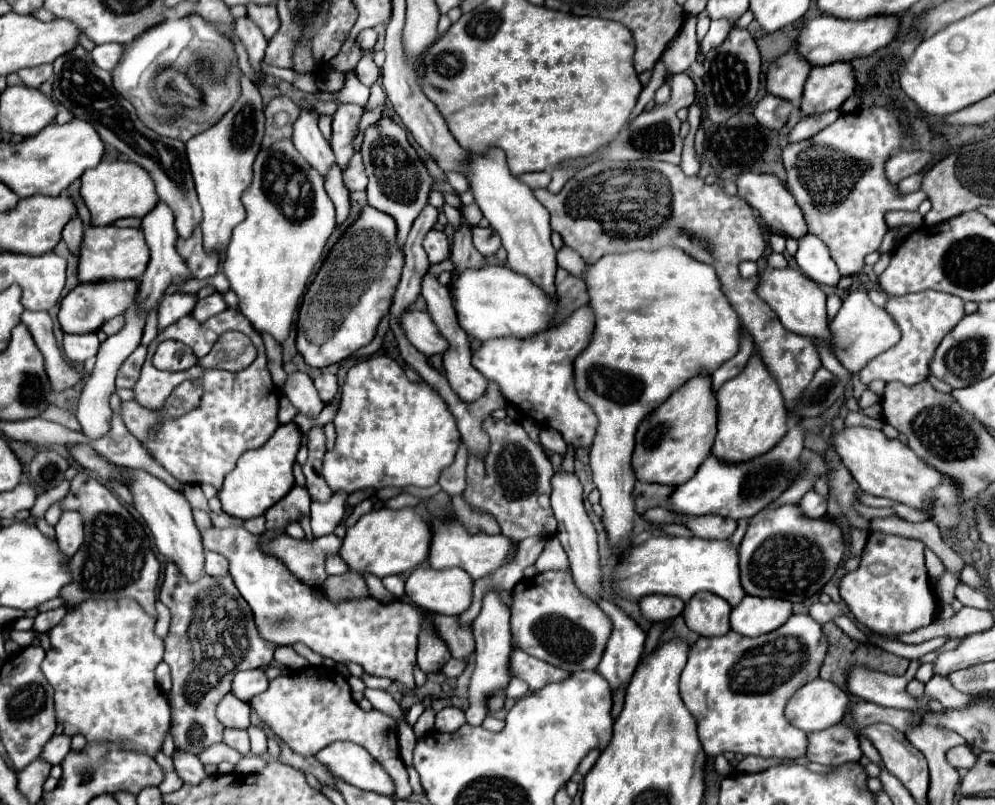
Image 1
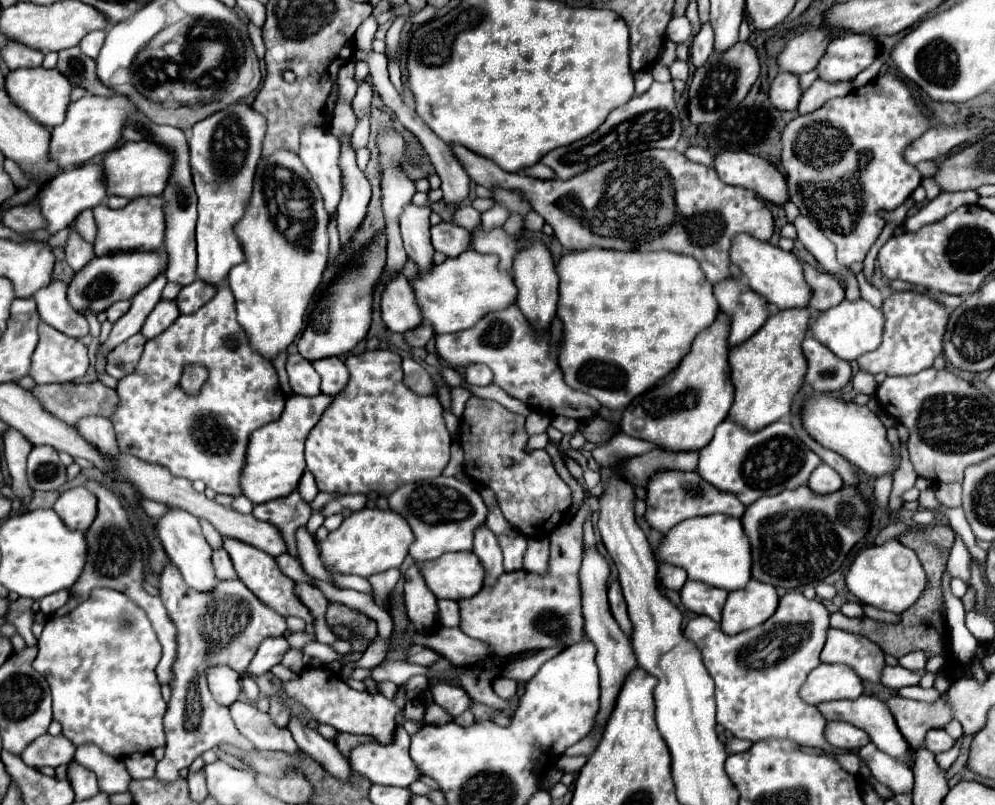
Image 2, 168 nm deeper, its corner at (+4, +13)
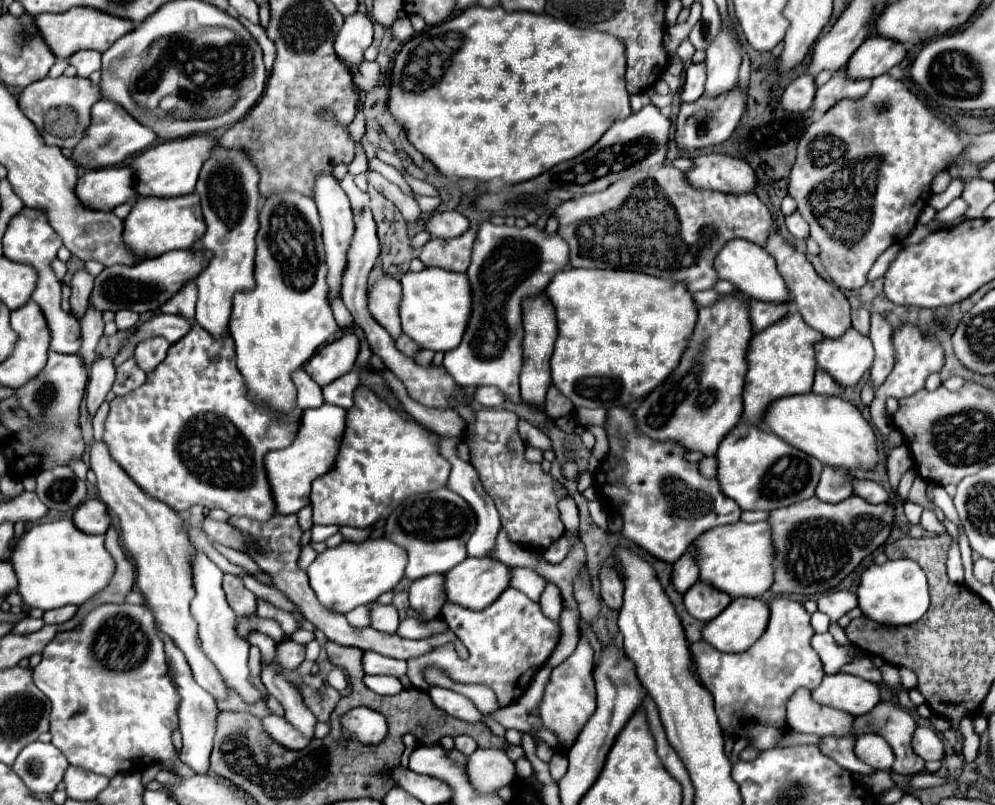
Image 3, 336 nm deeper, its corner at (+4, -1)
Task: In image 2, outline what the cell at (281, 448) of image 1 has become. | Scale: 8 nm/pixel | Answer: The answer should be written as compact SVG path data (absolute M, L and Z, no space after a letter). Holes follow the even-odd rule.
M295 394L287 398L287 406L281 420L275 420L251 434L247 448L247 462L241 476L243 496L247 496L253 504L261 504L267 500L289 496L293 490L297 490L299 480L305 472L303 444L313 426L323 416L323 412L331 406L331 402L333 398L327 394L317 394L317 396Z

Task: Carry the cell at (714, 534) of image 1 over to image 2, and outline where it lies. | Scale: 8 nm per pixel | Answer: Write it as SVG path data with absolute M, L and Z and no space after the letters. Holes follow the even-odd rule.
M663 470L661 474L653 474L649 478L647 486L647 512L645 520L651 528L655 528L661 534L667 534L675 524L693 518L693 516L709 516L709 514L727 514L727 516L743 516L745 506L737 500L731 492L721 492L713 484L705 482L695 470L693 472L677 472L677 470Z

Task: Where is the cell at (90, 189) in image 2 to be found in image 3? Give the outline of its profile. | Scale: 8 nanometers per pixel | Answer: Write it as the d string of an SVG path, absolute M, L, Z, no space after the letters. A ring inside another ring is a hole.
M127 166L89 170L79 178L75 186L75 196L89 210L111 212L115 206L137 198L133 184L133 170Z

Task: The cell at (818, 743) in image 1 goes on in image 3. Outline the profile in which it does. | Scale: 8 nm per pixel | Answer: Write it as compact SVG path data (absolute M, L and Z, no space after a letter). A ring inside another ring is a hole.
M863 734L855 742L855 756L877 770L889 770L893 766L893 750L883 736Z

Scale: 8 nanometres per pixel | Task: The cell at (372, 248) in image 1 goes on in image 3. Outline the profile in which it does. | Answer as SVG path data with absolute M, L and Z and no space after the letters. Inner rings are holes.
M349 332L335 340L333 344L325 344L319 348L303 366L303 370L319 384L325 386L327 382L333 382L335 378L347 374L353 368L353 362L359 354L359 338Z

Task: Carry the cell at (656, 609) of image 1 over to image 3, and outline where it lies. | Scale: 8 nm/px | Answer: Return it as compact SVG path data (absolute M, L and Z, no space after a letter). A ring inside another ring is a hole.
M689 550L673 564L673 572L671 572L671 582L675 586L675 590L679 594L685 594L695 582L699 580L699 570L695 566L693 556L689 554Z

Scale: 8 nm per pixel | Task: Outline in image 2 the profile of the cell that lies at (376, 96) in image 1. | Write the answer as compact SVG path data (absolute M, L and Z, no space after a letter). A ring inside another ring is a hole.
M365 116L365 118L361 118L361 120L357 122L357 128L355 128L353 136L351 136L351 146L353 146L353 150L359 150L359 148L367 146L367 140L369 140L369 118Z

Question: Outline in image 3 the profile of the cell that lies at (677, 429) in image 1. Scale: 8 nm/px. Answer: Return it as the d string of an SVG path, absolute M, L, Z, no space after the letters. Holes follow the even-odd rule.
M741 292L727 294L727 296L719 298L713 306L699 308L695 332L689 340L689 346L687 346L679 366L635 410L637 430L651 440L659 440L659 442L671 440L671 442L683 446L687 452L701 452L705 456L713 456L719 442L725 438L725 434L741 420L741 412L743 412L741 392L743 392L743 384L745 384L743 378L747 372L745 352L747 352L751 334L753 332L751 332L751 320L747 314L747 302Z

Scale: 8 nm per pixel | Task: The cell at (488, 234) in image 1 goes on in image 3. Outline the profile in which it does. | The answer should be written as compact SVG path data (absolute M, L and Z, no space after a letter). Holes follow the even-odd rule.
M459 212L433 214L427 224L427 232L431 232L433 238L457 238L459 234L465 234L469 228L471 222Z

